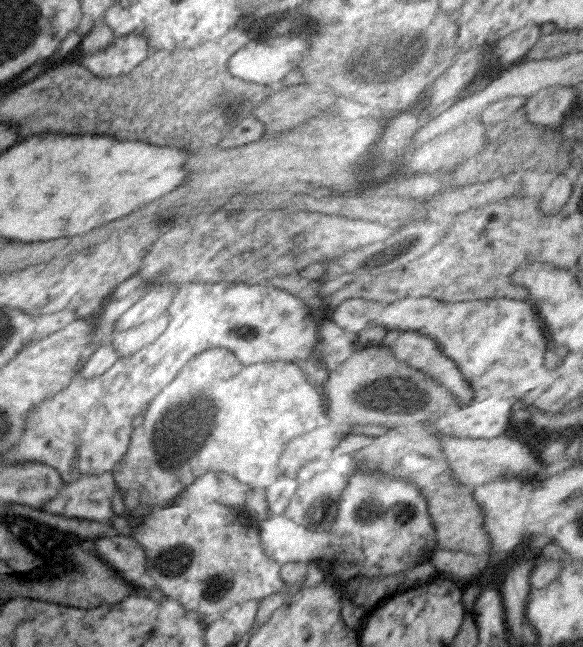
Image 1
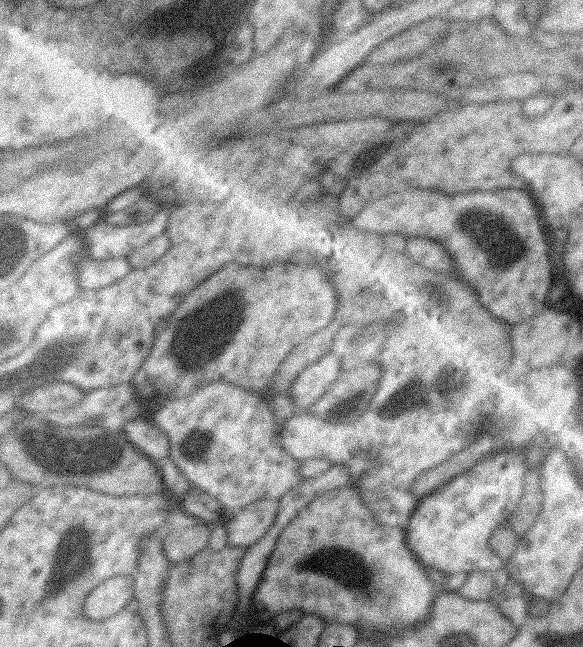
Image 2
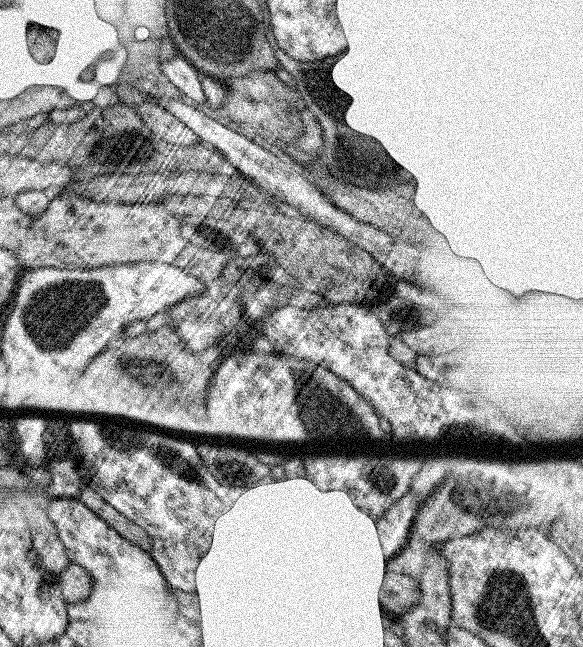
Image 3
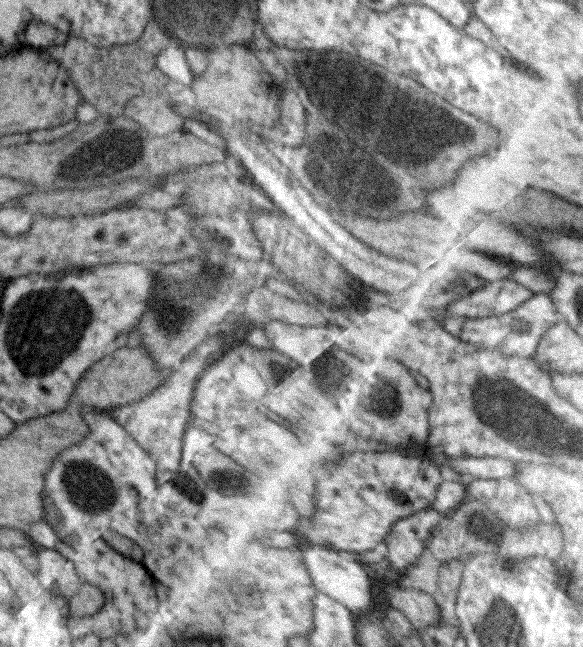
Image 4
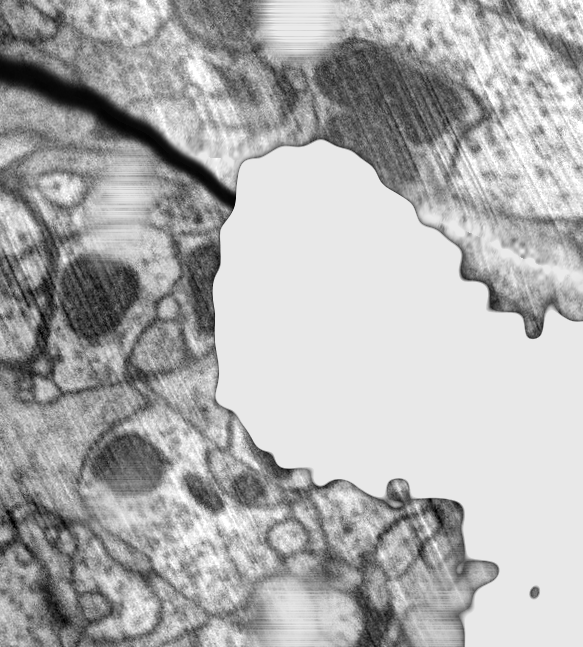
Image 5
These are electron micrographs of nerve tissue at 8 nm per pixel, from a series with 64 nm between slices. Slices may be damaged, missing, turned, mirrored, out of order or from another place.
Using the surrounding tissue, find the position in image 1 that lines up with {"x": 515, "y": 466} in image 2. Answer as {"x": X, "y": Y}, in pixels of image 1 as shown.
{"x": 457, "y": 595}

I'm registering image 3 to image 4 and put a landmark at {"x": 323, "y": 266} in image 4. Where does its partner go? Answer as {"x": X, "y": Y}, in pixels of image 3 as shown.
{"x": 340, "y": 255}

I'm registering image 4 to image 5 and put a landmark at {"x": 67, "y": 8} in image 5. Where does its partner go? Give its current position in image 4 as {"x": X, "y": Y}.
{"x": 74, "y": 17}

